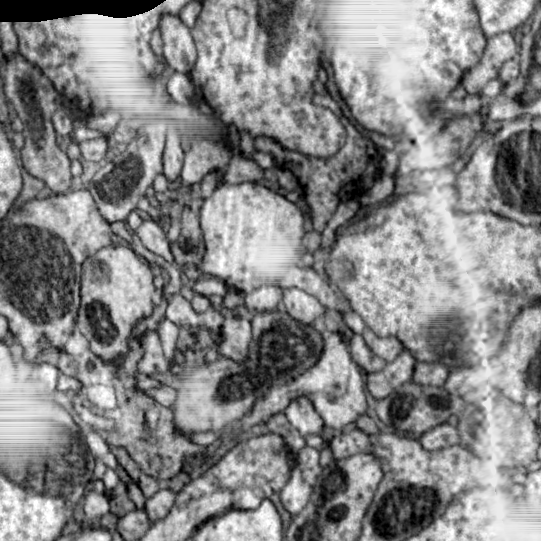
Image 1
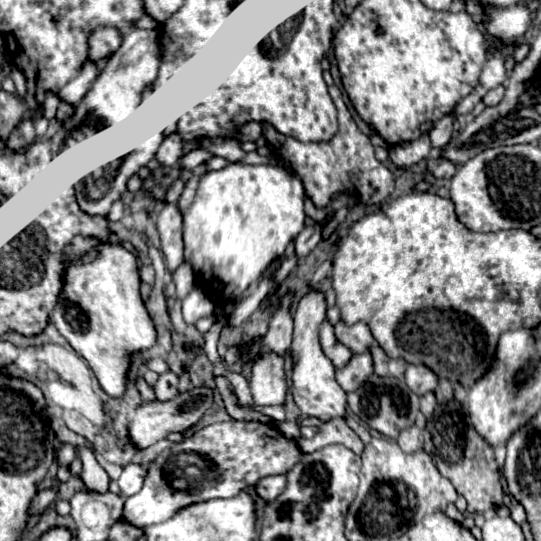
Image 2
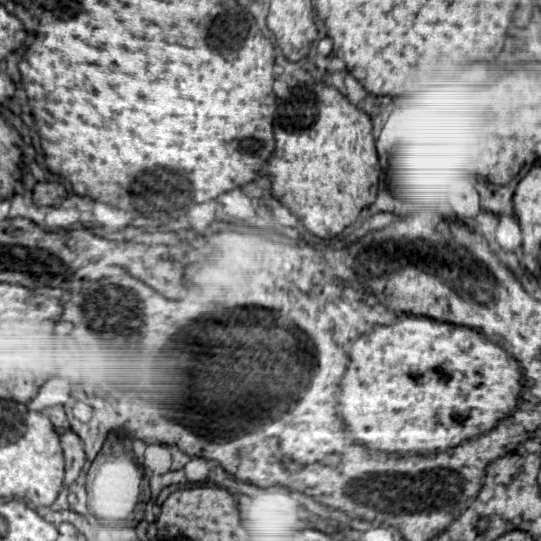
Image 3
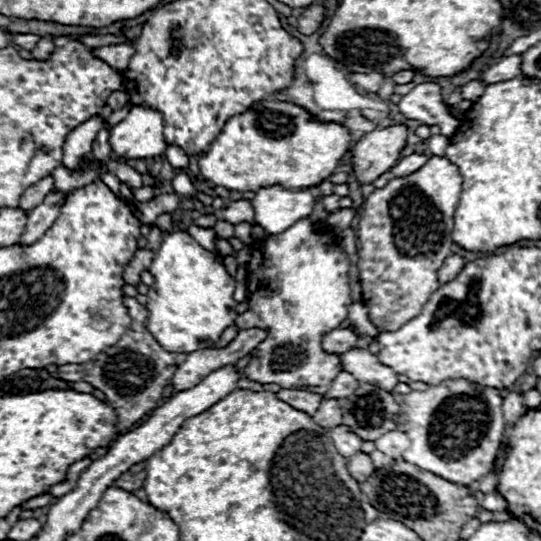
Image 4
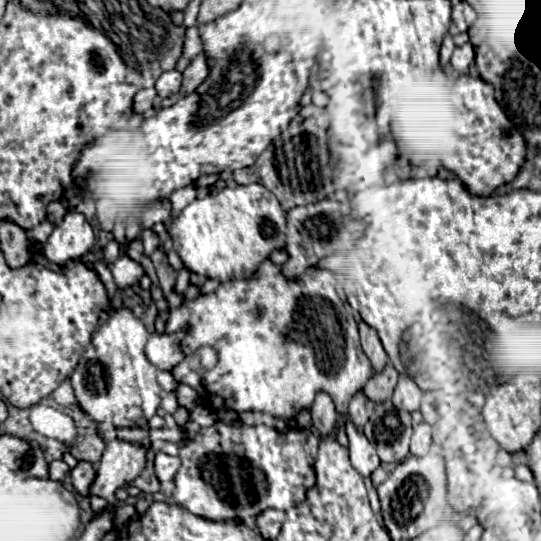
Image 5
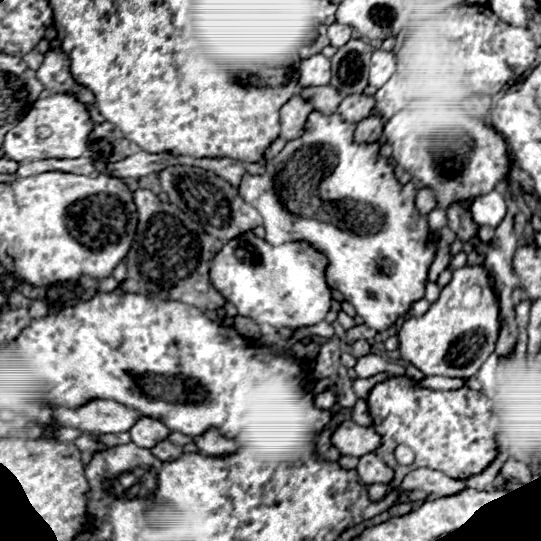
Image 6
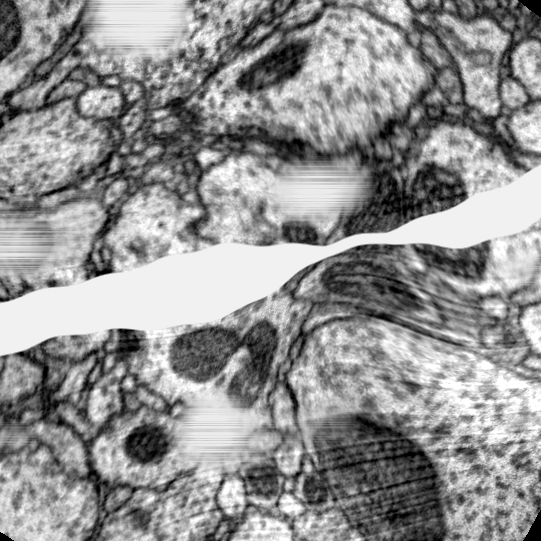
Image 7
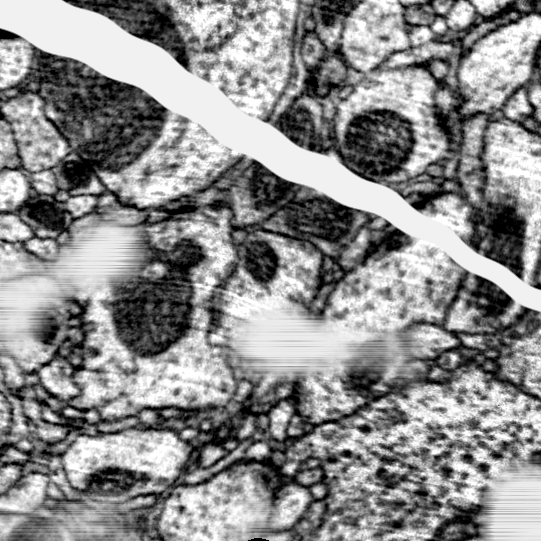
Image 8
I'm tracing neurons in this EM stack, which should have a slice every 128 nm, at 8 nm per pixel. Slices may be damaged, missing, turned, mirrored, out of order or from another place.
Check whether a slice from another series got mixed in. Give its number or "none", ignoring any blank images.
3

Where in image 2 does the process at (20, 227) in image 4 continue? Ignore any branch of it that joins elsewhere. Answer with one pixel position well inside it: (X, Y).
(164, 0)

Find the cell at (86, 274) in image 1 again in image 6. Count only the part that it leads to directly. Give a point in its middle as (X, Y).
(449, 339)

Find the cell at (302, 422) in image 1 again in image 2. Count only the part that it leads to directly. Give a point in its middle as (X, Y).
(269, 389)

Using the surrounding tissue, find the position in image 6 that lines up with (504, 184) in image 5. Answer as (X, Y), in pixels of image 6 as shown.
(79, 84)

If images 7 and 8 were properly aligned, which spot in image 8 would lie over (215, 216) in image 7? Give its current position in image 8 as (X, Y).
(231, 327)

